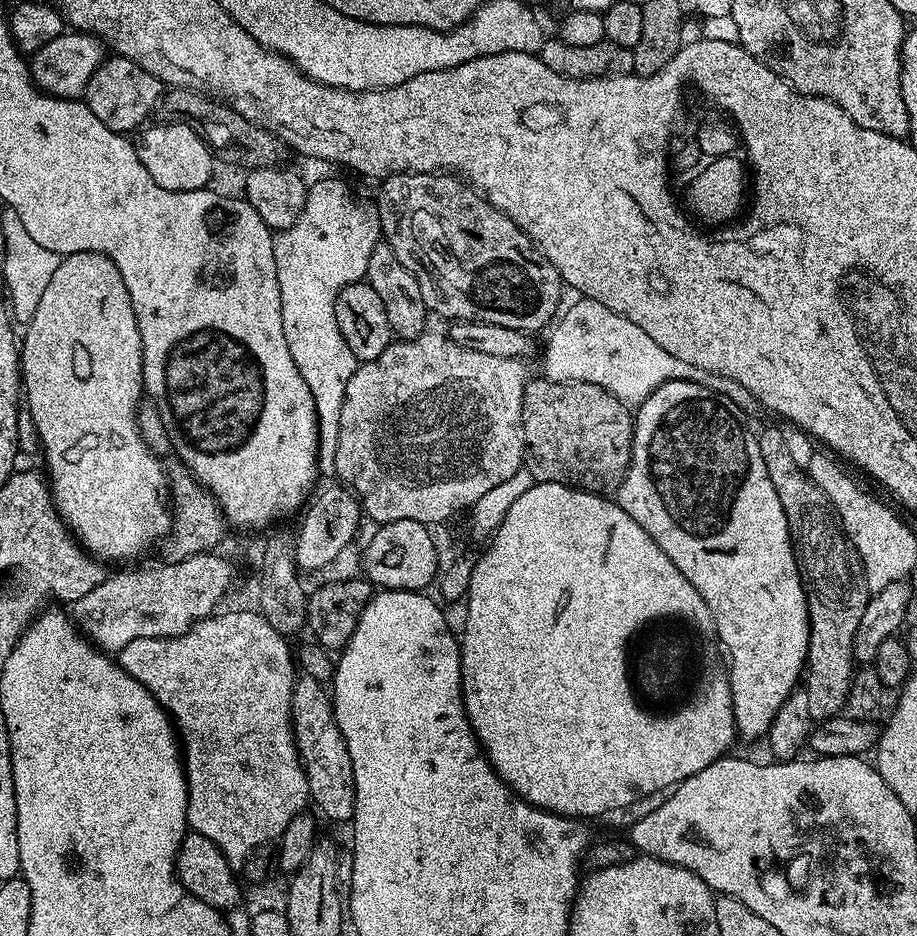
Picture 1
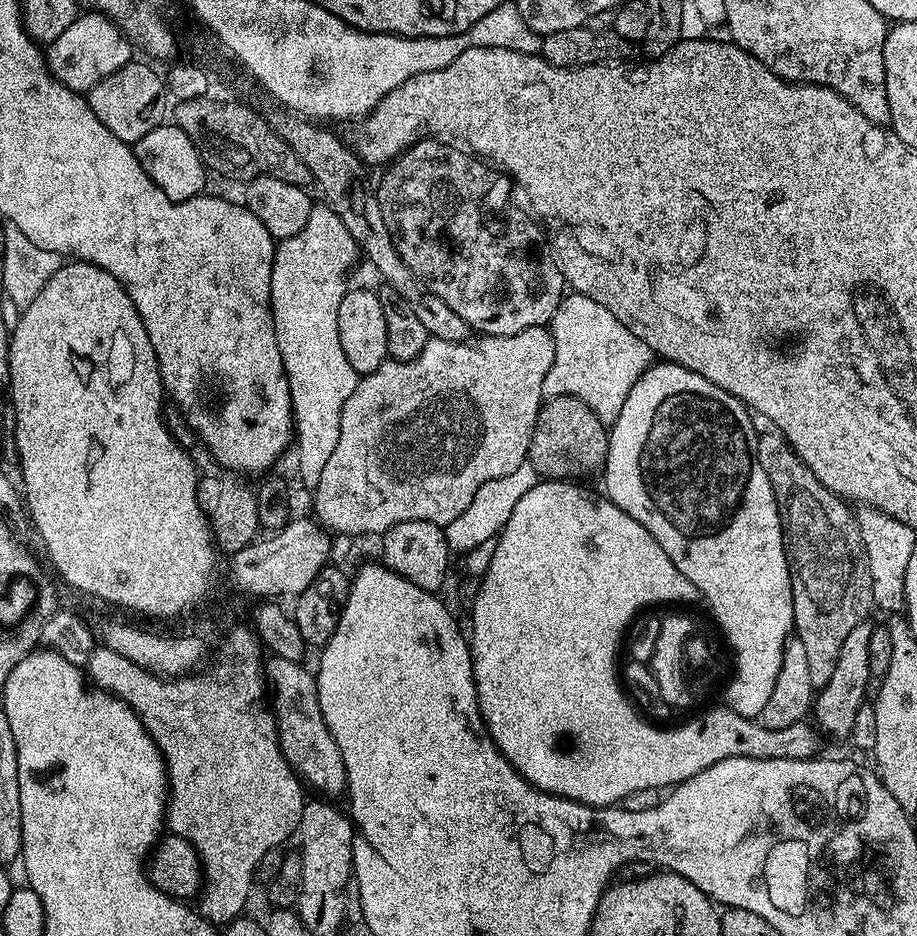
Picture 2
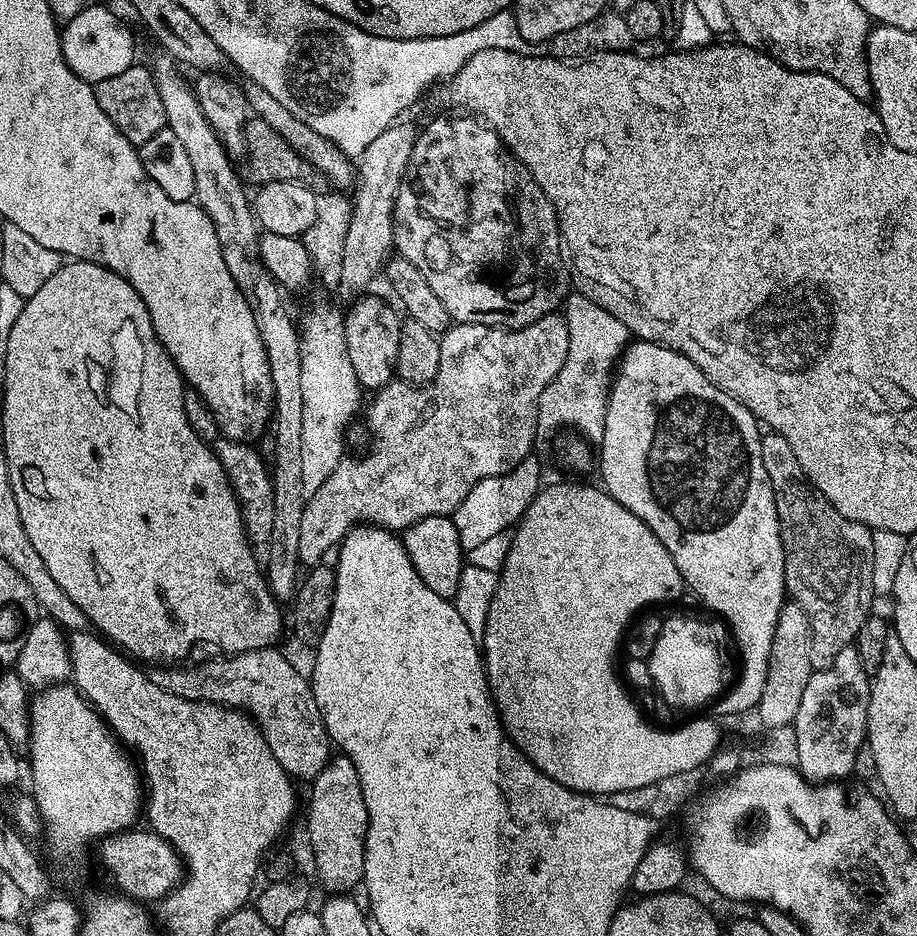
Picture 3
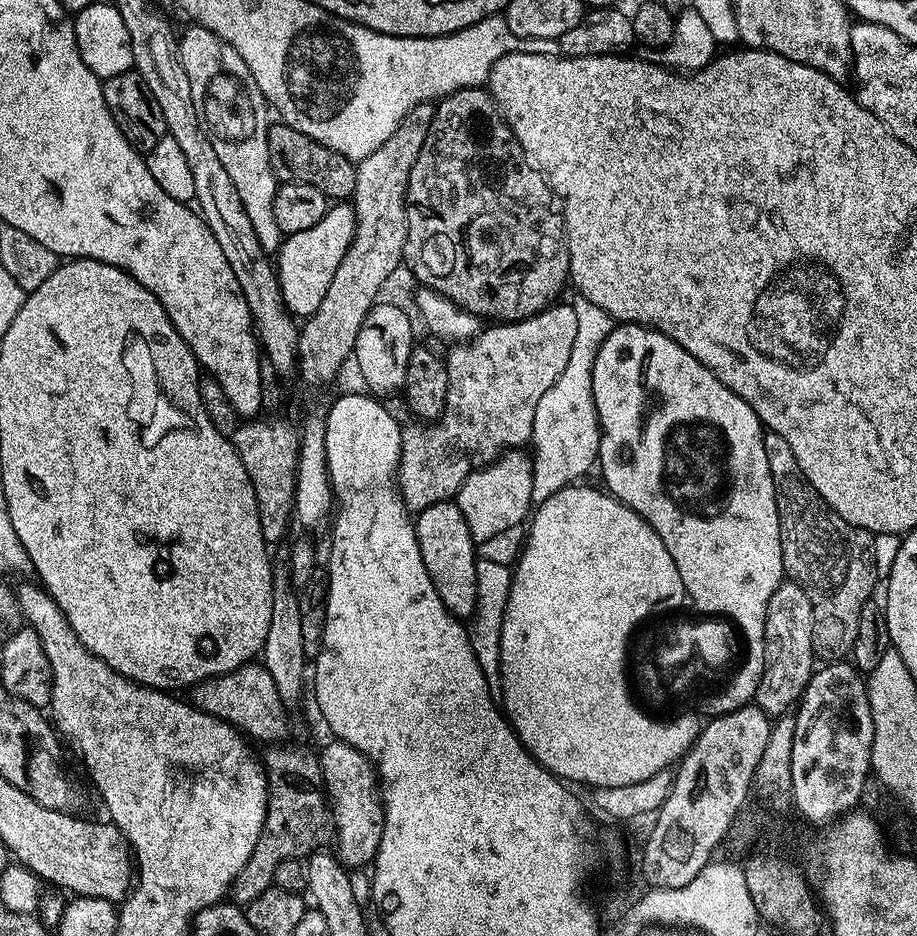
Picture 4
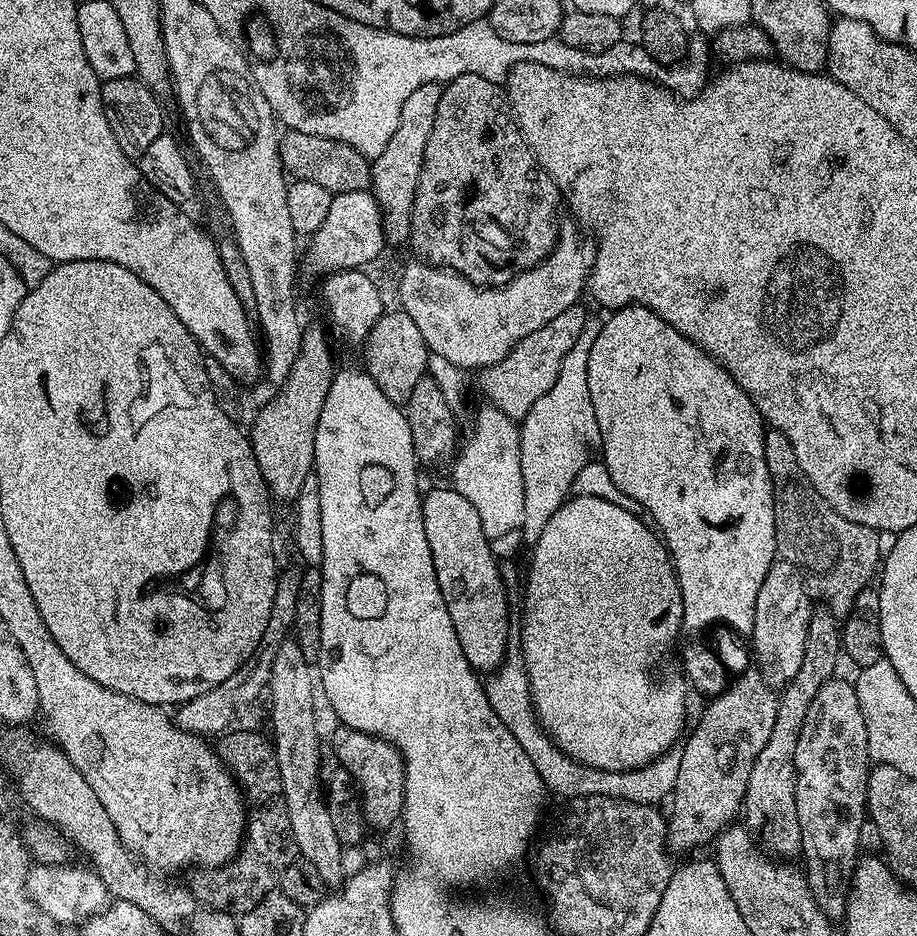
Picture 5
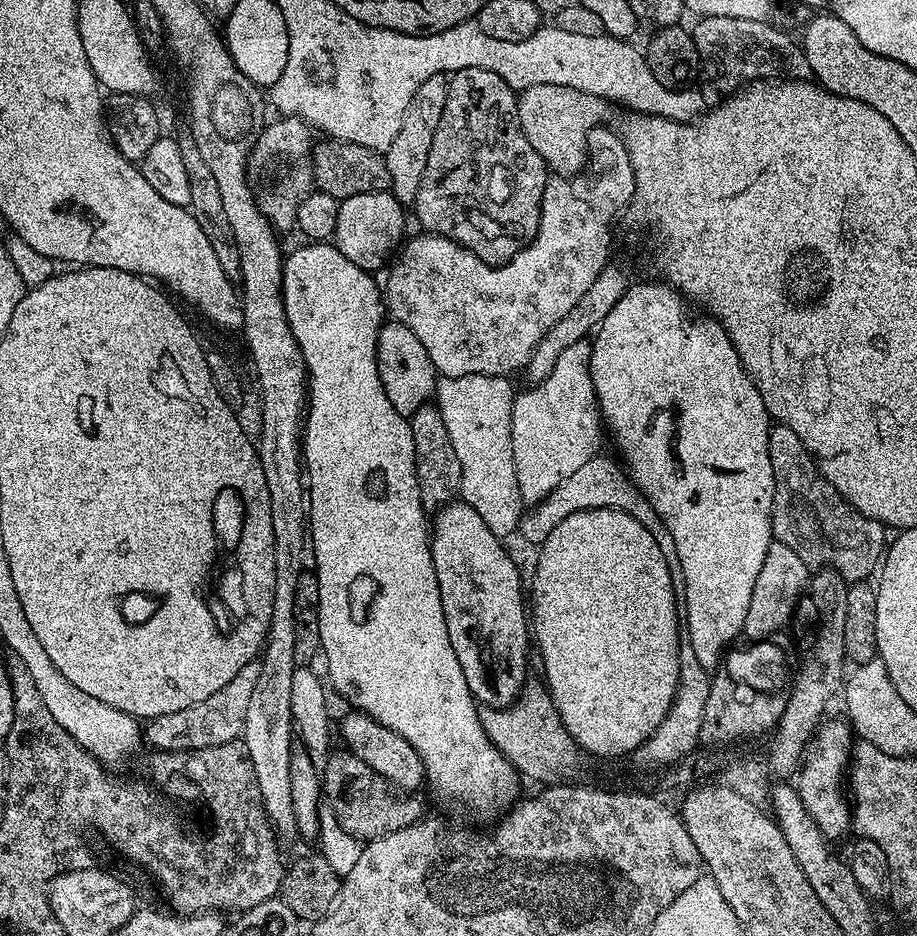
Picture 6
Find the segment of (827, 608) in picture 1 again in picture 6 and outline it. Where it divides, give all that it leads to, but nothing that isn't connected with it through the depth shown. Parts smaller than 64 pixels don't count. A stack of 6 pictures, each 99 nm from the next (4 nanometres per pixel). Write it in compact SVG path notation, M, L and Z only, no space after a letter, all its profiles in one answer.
M771 425L768 453L774 470L772 535L775 543L790 546L809 569L827 566L846 581L867 581L868 575L877 571L886 551L885 525L874 518L866 518L840 497L832 483L820 475L802 438L798 438L790 426Z

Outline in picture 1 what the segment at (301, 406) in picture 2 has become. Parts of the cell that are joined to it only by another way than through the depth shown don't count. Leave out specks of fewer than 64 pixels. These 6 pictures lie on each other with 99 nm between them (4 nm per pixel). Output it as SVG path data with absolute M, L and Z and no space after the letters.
M316 180L308 184L308 197L304 203L302 214L298 218L298 222L294 226L283 229L273 239L272 249L274 250L274 266L278 274L278 294L282 302L282 330L286 334L286 346L290 346L290 358L294 358L294 366L298 366L298 370L302 374L302 378L306 378L306 386L310 386L310 394L314 394L314 406L318 414L318 422L320 423L320 446L325 453L332 454L336 451L336 443L338 442L338 426L342 422L342 402L346 398L346 382L350 382L350 378L354 374L354 370L358 367L356 355L350 350L350 346L346 346L346 338L342 338L342 330L338 330L338 318L336 317L336 299L338 294L346 286L351 284L359 284L366 277L366 266L370 266L370 250L374 250L374 246L381 239L380 216L376 213L375 207L359 204L352 197L352 192L340 180Z

